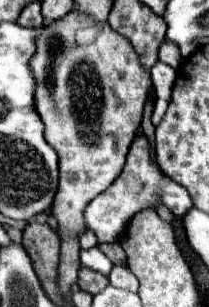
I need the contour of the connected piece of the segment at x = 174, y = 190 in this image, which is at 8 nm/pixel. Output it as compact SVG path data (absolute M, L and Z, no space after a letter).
M137 136L129 148L127 162L121 170L121 176L117 176L115 182L105 192L101 192L97 198L89 202L85 210L85 224L89 230L97 234L99 242L115 242L125 230L133 214L157 206L165 206L171 210L171 214L181 218L193 206L193 202L189 192L177 182L169 180L151 160L151 142L145 136Z

